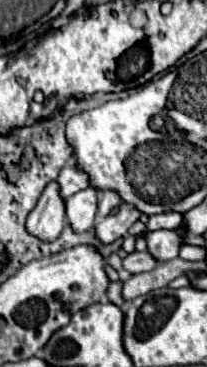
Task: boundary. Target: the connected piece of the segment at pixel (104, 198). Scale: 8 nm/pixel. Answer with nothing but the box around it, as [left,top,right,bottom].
[99,190,121,214]

